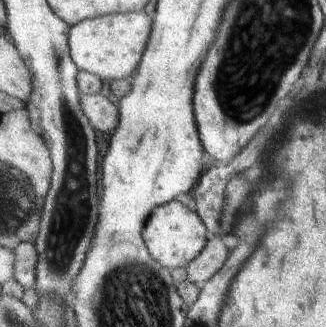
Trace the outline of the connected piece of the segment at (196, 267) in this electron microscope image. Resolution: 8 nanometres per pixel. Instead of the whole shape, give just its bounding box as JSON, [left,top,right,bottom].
[187,234,232,290]

